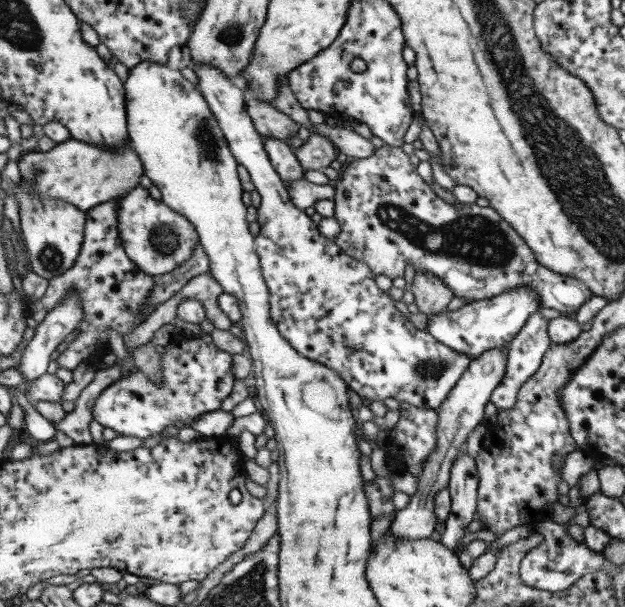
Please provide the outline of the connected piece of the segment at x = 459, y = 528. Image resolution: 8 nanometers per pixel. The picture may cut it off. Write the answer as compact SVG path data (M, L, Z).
M463 449L463 453L455 459L448 489L452 496L452 510L445 522L445 532L441 541L453 552L459 554L456 546L467 534L467 526L473 522L476 512L476 490L478 486L477 469L473 456Z

